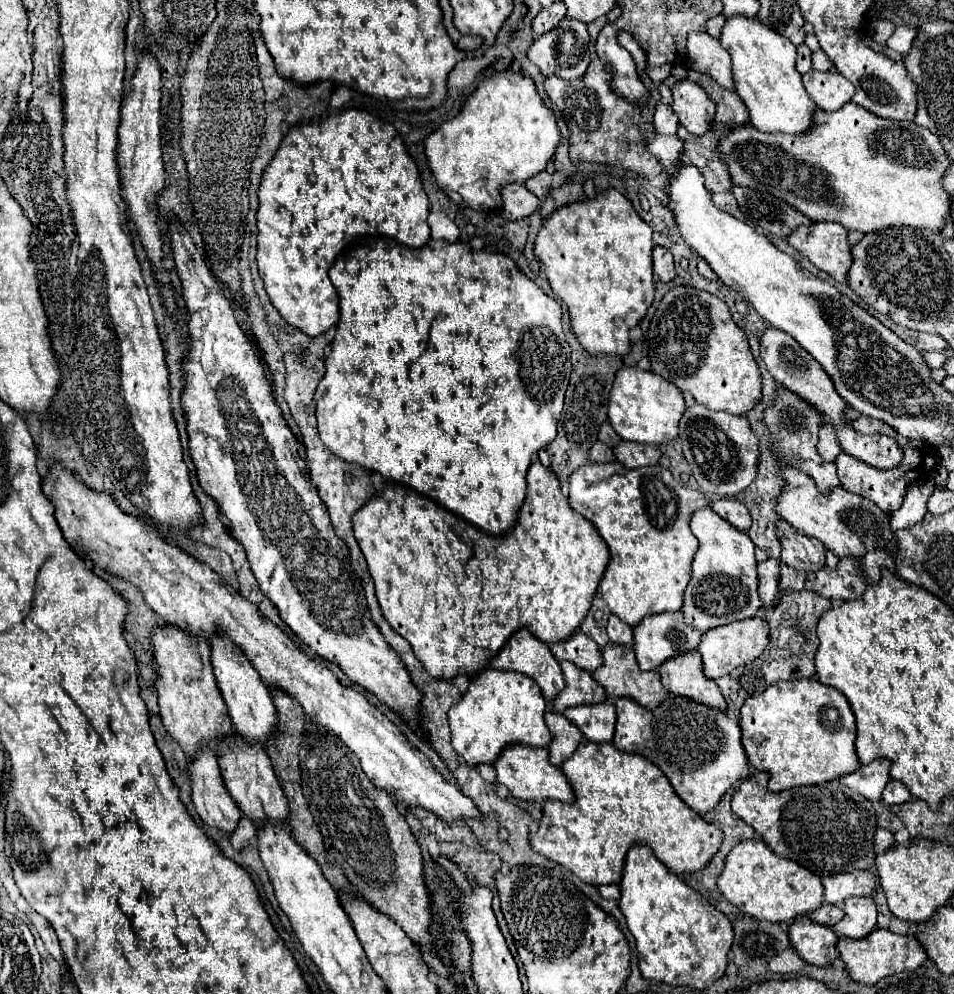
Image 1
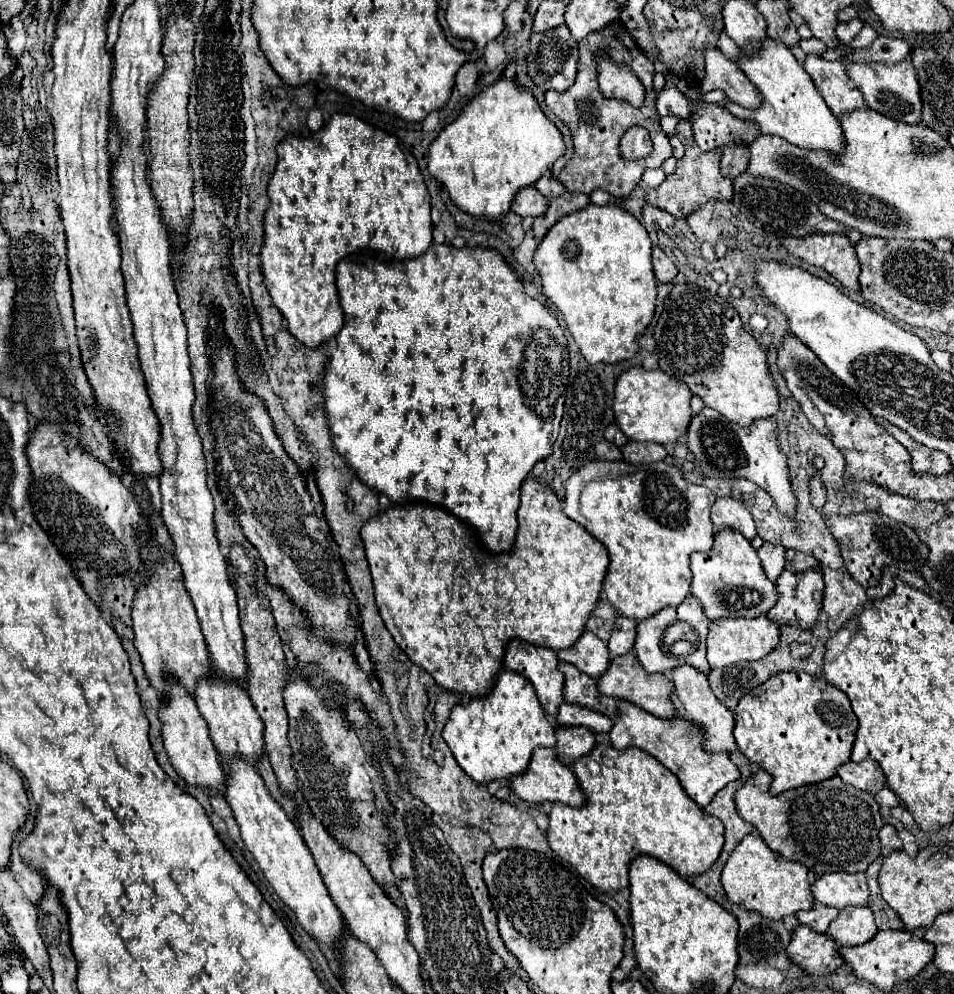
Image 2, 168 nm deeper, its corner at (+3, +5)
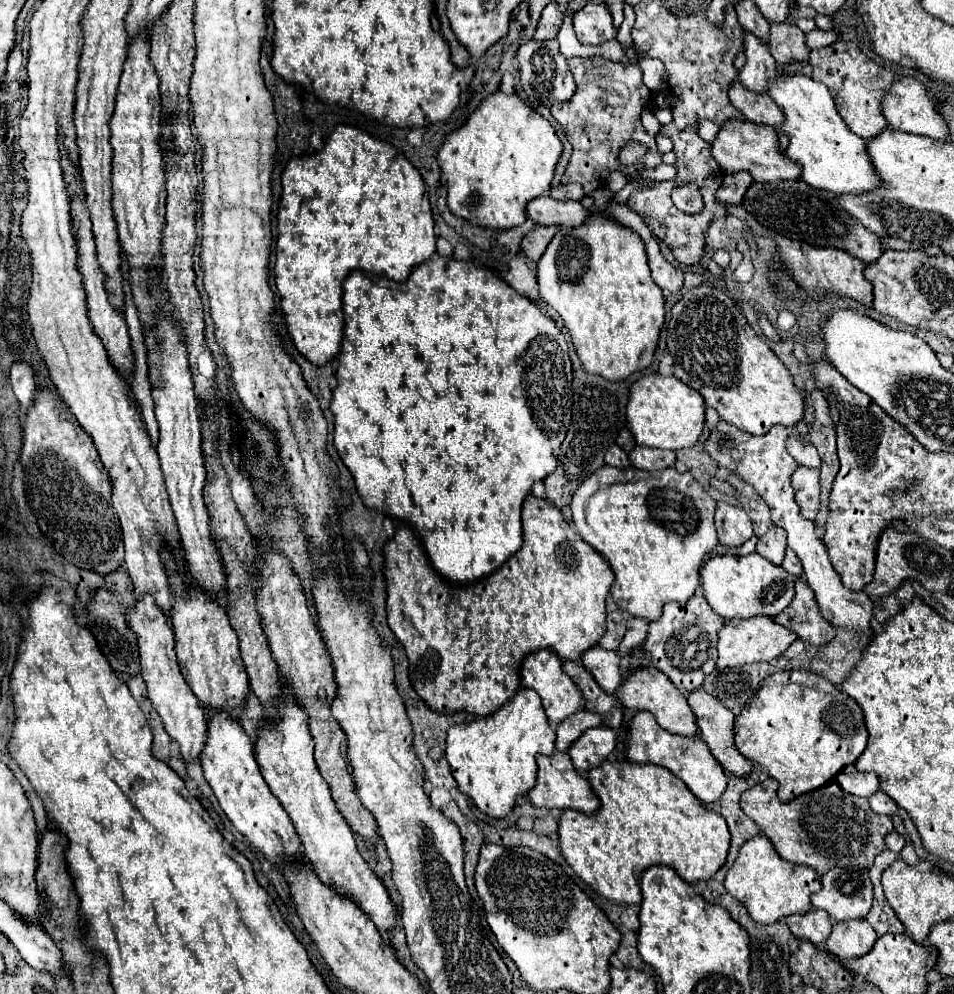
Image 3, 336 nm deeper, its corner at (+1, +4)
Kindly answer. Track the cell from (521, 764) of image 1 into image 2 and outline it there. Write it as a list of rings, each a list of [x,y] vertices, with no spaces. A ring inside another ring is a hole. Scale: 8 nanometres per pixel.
[[[537,747],[533,751],[529,769],[523,775],[517,775],[511,779],[511,789],[517,797],[529,801],[529,803],[545,803],[545,801],[559,801],[559,803],[567,803],[569,807],[581,807],[585,805],[585,795],[577,783],[577,777],[573,775],[573,771],[569,767],[565,767],[559,759],[555,749],[547,749],[547,747]]]

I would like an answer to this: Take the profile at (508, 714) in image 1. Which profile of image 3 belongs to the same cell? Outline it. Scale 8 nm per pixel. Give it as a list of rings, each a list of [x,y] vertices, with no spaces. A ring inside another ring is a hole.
[[[519,688],[517,694],[493,714],[451,726],[447,730],[445,754],[459,790],[465,792],[481,812],[493,818],[505,818],[515,806],[515,798],[535,786],[535,756],[549,756],[553,750],[555,732],[543,712],[541,698],[535,690]]]

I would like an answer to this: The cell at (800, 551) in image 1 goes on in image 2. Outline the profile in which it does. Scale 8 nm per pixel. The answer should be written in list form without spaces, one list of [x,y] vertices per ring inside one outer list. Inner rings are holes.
[[[787,551],[785,555],[787,571],[807,571],[807,569],[817,569],[819,561],[813,555],[805,555],[801,551]]]

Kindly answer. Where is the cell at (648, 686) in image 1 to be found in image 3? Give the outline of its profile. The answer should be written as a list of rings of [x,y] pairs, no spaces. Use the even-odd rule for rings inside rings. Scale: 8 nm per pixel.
[[[637,668],[631,674],[627,674],[621,686],[615,690],[615,698],[629,710],[649,710],[655,716],[657,724],[671,734],[693,736],[697,730],[695,716],[685,696],[673,686],[673,682],[669,682],[669,678],[665,678],[665,674],[661,674],[655,668]]]

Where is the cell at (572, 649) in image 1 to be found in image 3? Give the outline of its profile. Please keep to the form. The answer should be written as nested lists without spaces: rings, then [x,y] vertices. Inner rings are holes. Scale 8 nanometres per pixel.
[[[593,646],[581,656],[581,664],[593,674],[597,684],[613,694],[621,682],[621,658],[613,650],[605,650],[601,646]]]

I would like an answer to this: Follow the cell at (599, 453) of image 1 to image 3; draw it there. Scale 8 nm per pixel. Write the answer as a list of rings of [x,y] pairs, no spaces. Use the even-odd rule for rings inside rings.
[[[613,444],[613,446],[605,452],[605,464],[617,466],[617,468],[629,468],[629,466],[631,466],[627,454],[625,454],[617,444]]]

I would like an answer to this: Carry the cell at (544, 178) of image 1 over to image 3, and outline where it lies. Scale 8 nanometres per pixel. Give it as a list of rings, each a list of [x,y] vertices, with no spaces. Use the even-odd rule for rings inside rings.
[[[565,184],[563,188],[553,188],[551,196],[559,198],[559,200],[581,200],[585,194],[583,194],[581,186],[577,186],[577,184]]]

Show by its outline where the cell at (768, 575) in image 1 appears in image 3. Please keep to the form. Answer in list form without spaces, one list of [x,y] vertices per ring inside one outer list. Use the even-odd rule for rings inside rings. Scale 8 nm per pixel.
[[[773,526],[757,542],[757,554],[767,558],[769,562],[773,562],[775,566],[781,566],[783,556],[785,556],[785,548],[787,548],[787,544],[785,544],[785,532],[781,528],[777,528],[777,526]]]

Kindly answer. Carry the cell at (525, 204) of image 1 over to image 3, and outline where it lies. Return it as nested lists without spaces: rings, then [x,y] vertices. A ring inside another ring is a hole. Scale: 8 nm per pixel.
[[[551,196],[533,198],[527,204],[527,216],[537,224],[557,224],[557,226],[579,226],[589,212],[581,202],[573,200],[553,200]]]

